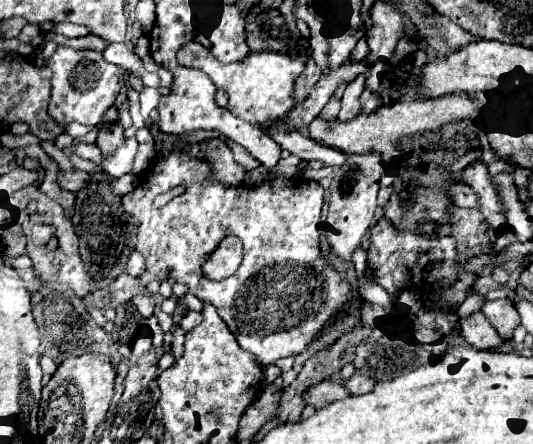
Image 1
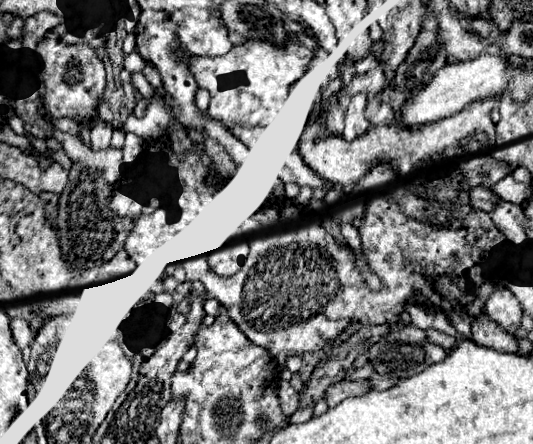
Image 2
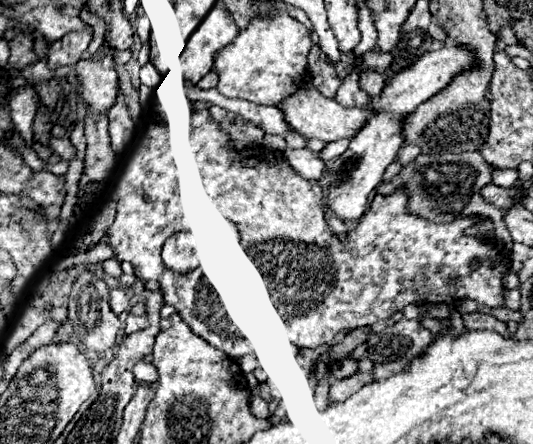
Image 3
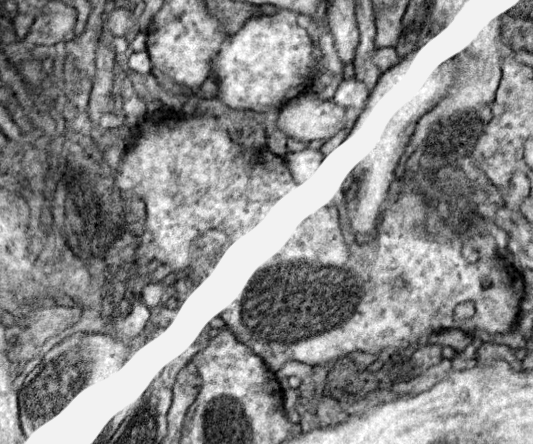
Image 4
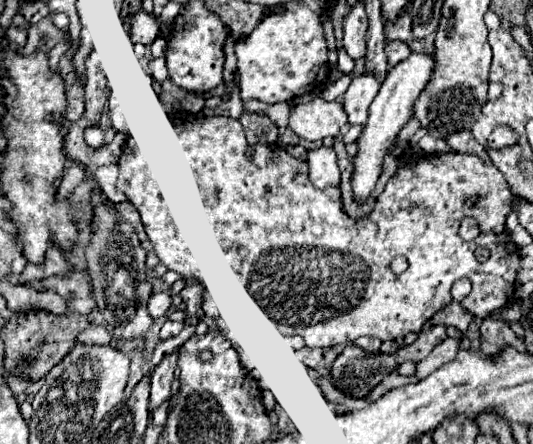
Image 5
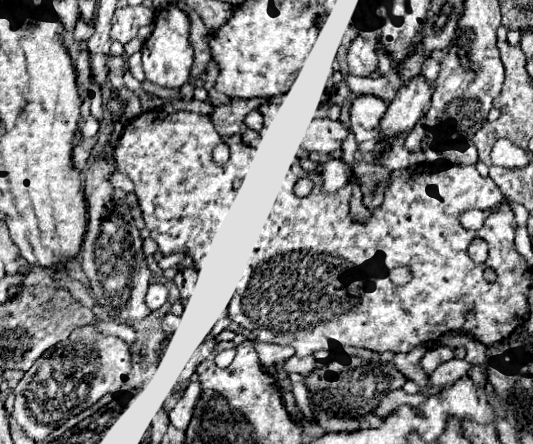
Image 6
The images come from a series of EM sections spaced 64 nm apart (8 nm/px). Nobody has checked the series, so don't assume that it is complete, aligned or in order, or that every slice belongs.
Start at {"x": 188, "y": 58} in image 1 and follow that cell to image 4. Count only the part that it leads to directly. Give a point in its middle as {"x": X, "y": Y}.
{"x": 268, "y": 65}

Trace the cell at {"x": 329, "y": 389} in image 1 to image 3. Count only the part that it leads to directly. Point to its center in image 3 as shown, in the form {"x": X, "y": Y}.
{"x": 342, "y": 389}

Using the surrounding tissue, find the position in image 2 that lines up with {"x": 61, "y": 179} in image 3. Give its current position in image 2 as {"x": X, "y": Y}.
{"x": 53, "y": 167}

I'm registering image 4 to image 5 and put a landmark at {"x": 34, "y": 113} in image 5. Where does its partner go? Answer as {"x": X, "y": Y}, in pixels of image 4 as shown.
{"x": 41, "y": 98}

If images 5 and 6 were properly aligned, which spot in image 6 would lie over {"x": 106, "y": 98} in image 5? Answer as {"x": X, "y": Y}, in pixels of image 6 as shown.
{"x": 109, "y": 81}

